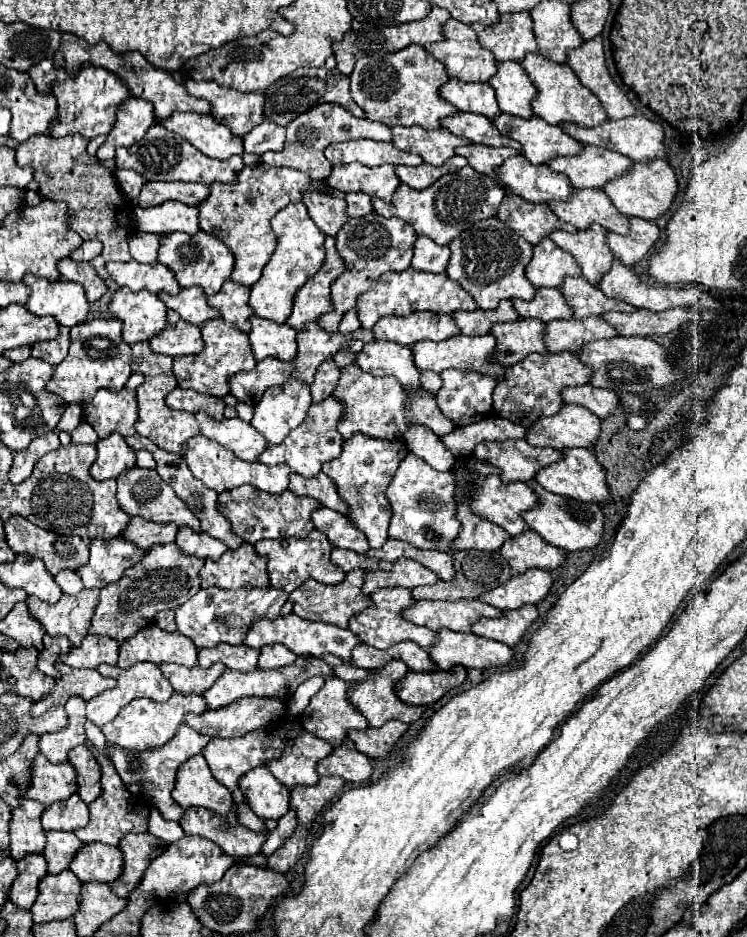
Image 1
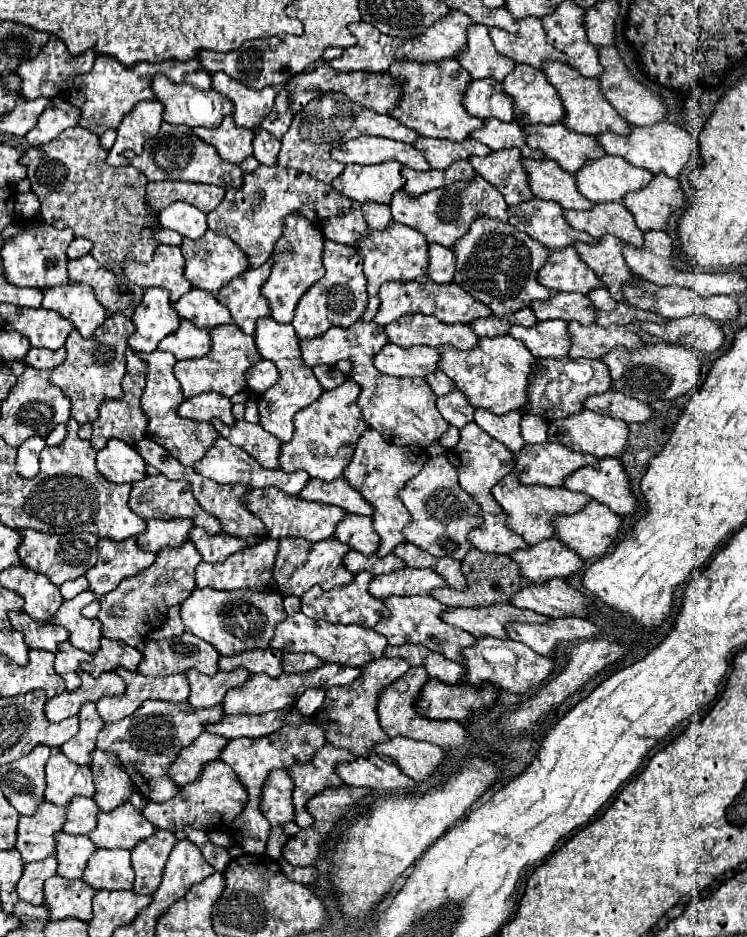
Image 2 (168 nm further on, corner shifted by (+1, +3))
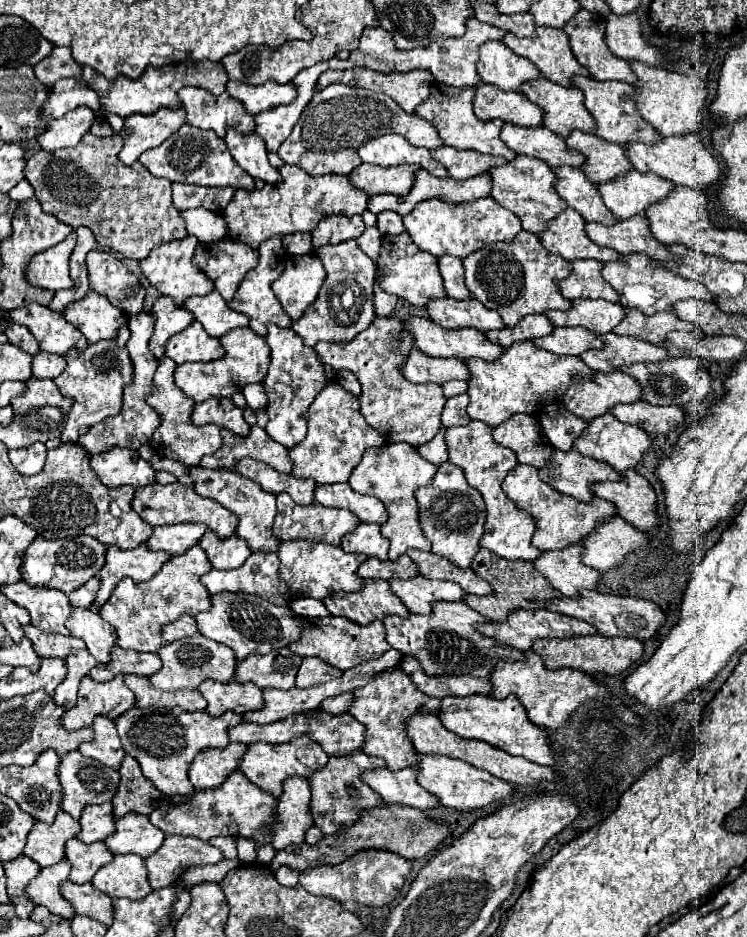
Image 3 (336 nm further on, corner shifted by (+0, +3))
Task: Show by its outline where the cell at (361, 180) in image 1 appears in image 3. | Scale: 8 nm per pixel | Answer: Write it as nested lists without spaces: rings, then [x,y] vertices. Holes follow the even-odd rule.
[[[363,163],[349,173],[349,179],[355,187],[365,189],[369,195],[393,193],[407,195],[415,183],[415,173],[419,165],[399,165],[399,167],[379,167]]]

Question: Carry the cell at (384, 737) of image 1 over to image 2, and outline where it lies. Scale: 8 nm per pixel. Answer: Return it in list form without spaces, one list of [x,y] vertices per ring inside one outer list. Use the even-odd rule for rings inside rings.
[[[402,735],[374,745],[374,751],[382,757],[392,759],[402,769],[402,773],[414,781],[426,779],[446,757],[438,745],[432,745],[428,741],[414,741]]]

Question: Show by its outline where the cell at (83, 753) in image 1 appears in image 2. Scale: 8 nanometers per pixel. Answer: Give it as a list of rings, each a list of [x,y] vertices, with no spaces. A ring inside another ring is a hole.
[[[94,749],[94,753],[90,755],[92,755],[90,769],[94,773],[94,785],[96,785],[96,793],[92,799],[96,801],[100,811],[112,811],[120,803],[128,801],[132,793],[130,777],[114,755],[108,755],[100,749]]]

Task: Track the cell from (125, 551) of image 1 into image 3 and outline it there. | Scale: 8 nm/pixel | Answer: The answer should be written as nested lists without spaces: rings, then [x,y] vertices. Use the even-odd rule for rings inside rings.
[[[115,545],[107,547],[107,563],[99,573],[101,589],[97,593],[95,605],[101,607],[111,597],[111,591],[123,577],[131,577],[133,581],[139,581],[139,583],[149,581],[163,567],[167,559],[171,559],[169,553],[151,551],[145,545],[127,549],[127,551]]]

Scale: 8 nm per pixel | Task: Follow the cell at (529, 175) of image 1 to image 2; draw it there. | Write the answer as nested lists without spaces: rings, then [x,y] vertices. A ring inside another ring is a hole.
[[[522,159],[522,167],[528,173],[528,185],[530,185],[530,191],[534,193],[534,197],[546,199],[546,201],[556,201],[564,209],[590,209],[592,207],[592,203],[578,193],[574,175],[564,173],[564,169],[556,161],[552,161],[552,159],[538,159],[538,161]]]

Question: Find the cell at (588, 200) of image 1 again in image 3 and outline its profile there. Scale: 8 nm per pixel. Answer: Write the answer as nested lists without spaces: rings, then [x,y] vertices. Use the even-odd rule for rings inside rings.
[[[631,217],[627,221],[617,221],[611,227],[603,227],[597,223],[587,223],[587,235],[601,247],[611,247],[621,255],[631,253],[647,253],[657,261],[679,261],[667,245],[659,243],[651,231],[649,221],[645,217]]]

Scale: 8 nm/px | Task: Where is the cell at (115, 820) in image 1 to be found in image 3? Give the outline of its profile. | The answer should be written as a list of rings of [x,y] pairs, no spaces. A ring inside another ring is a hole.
[[[127,813],[125,817],[117,819],[115,827],[117,831],[105,839],[107,847],[115,855],[135,853],[139,857],[149,857],[161,847],[165,839],[165,833],[151,825],[149,817],[137,813]]]

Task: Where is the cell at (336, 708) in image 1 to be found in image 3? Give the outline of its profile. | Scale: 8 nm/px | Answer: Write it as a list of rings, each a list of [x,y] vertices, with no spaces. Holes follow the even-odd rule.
[[[399,667],[393,673],[379,673],[363,689],[357,689],[355,703],[349,709],[349,713],[367,727],[363,751],[373,757],[383,757],[389,769],[399,771],[405,767],[413,767],[413,769],[419,767],[419,755],[411,745],[411,741],[407,741],[407,733],[405,733],[407,717],[411,717],[411,713],[419,713],[419,709],[423,709],[423,713],[437,715],[439,707],[441,707],[441,699],[427,697],[425,693],[421,693],[417,685],[413,685],[409,675]]]

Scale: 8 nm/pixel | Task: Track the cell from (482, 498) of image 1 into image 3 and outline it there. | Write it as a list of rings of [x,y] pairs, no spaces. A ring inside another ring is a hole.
[[[515,465],[515,469],[511,469],[511,473],[507,473],[503,481],[503,491],[519,509],[527,511],[537,519],[533,545],[541,551],[555,551],[555,549],[565,549],[569,545],[581,543],[585,537],[591,535],[591,531],[597,525],[617,515],[617,507],[611,501],[595,497],[591,503],[583,503],[583,501],[577,501],[575,497],[569,497],[551,489],[547,483],[539,479],[537,469],[531,465]]]

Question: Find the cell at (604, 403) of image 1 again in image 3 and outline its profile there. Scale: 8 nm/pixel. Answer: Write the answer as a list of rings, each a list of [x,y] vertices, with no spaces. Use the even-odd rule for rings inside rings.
[[[637,401],[631,405],[617,405],[611,413],[623,421],[645,429],[649,435],[661,435],[675,431],[685,421],[685,409],[681,405],[659,407],[647,401]]]

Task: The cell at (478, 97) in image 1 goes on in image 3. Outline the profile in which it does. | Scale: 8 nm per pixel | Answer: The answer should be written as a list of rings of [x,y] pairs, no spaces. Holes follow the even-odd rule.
[[[479,85],[475,99],[475,115],[481,121],[503,119],[519,127],[543,127],[543,111],[537,109],[523,93],[501,91],[495,85]]]

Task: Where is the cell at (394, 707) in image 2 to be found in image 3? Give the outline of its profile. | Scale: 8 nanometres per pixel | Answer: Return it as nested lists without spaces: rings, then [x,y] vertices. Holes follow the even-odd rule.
[[[415,715],[409,719],[407,723],[407,735],[413,741],[415,749],[419,753],[427,753],[427,755],[445,755],[451,759],[459,759],[465,763],[471,763],[477,769],[489,771],[491,775],[511,783],[511,785],[537,785],[541,781],[559,781],[559,773],[553,771],[551,767],[541,767],[537,763],[531,763],[523,757],[513,757],[501,749],[495,749],[493,745],[487,745],[485,741],[477,741],[477,739],[463,739],[453,731],[447,731],[443,727],[443,723],[435,717],[435,715]]]

